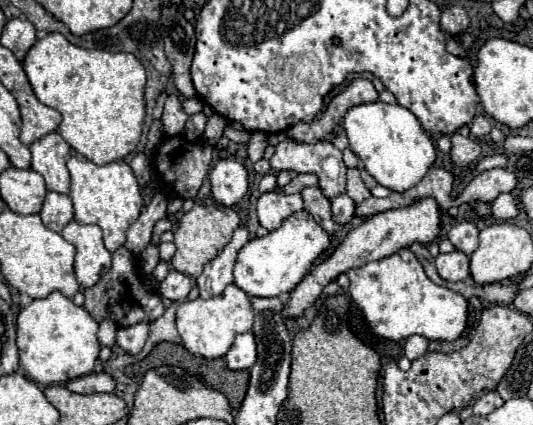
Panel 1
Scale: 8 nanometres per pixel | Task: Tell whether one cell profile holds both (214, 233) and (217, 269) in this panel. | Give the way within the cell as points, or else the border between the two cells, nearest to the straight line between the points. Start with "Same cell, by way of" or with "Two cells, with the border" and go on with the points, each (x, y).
Two cells, with the border (194, 280), (201, 275), (204, 266), (214, 260), (226, 247), (226, 244), (232, 239), (233, 233), (244, 224)

